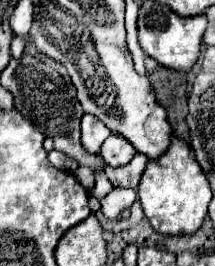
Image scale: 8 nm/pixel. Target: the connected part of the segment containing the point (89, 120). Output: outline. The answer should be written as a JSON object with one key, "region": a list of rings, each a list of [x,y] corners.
{"region":[[[88,113],[82,117],[82,145],[88,153],[98,153],[108,135],[108,127],[98,117]]]}

